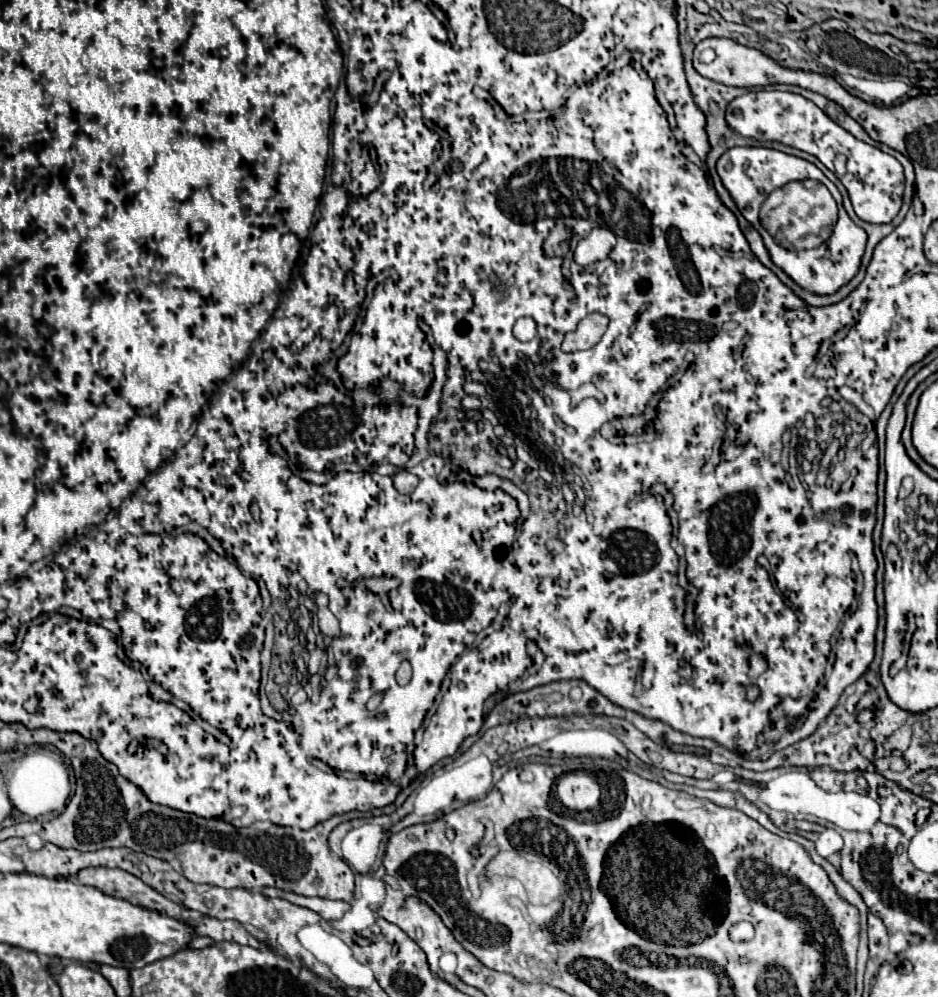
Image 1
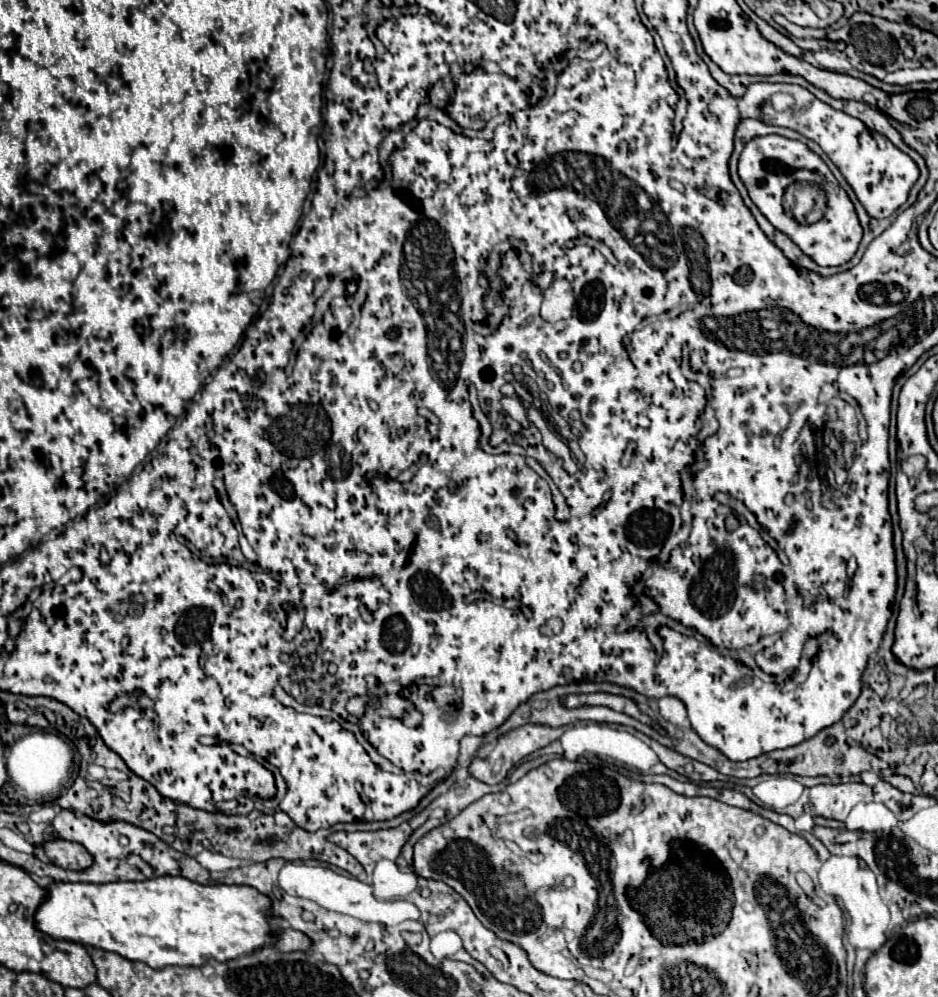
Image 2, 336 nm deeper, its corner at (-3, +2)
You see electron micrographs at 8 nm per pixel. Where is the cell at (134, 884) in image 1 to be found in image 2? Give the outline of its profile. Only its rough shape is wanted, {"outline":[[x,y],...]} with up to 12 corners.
{"outline":[[49,840],[47,858],[67,870],[83,870],[93,856],[77,842]]}

